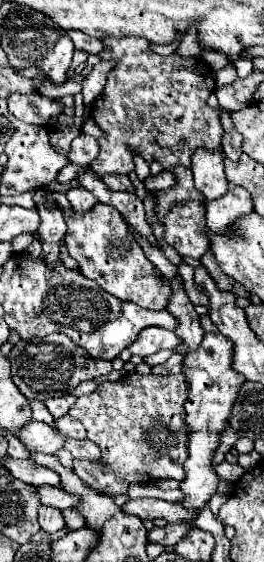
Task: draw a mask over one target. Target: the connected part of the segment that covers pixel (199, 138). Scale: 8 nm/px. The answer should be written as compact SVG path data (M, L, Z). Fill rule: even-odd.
M120 38L120 40L104 40L108 50L100 54L102 60L114 58L116 68L108 74L106 88L102 96L96 98L92 104L92 118L94 122L106 132L106 138L100 138L100 152L98 158L90 164L90 168L102 176L102 174L130 174L132 168L132 156L134 152L140 152L146 162L160 160L166 170L170 170L176 164L190 166L190 156L196 148L220 148L222 140L222 124L220 114L226 112L222 108L210 108L208 96L216 90L216 80L212 72L206 72L206 64L202 60L182 60L180 56L158 56L152 54L146 44L138 44L142 38ZM124 40L134 40L126 52L124 52Z

